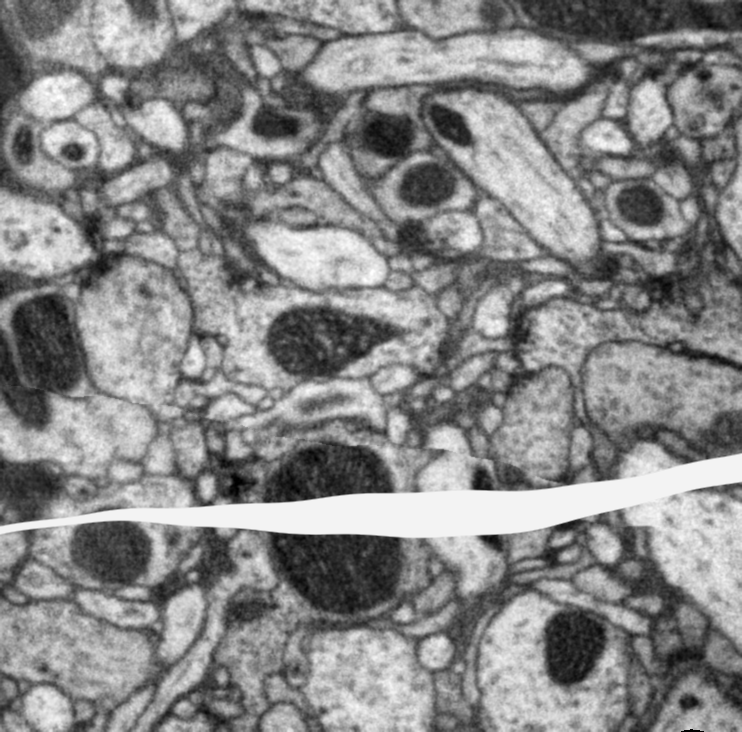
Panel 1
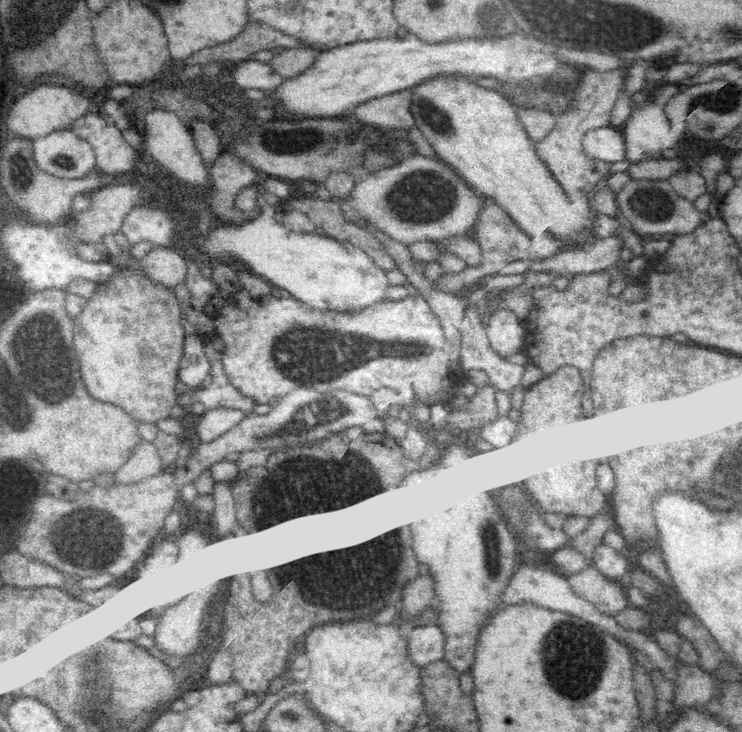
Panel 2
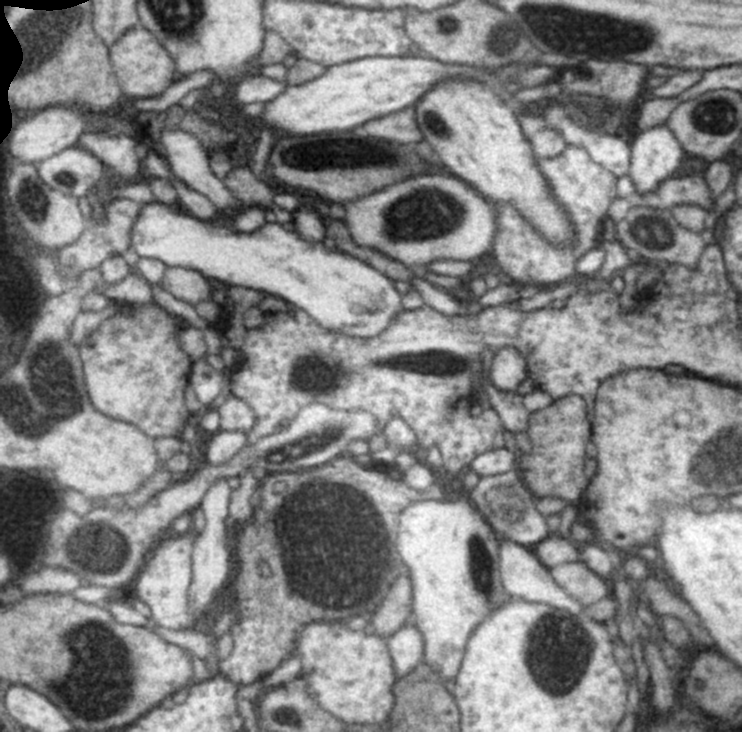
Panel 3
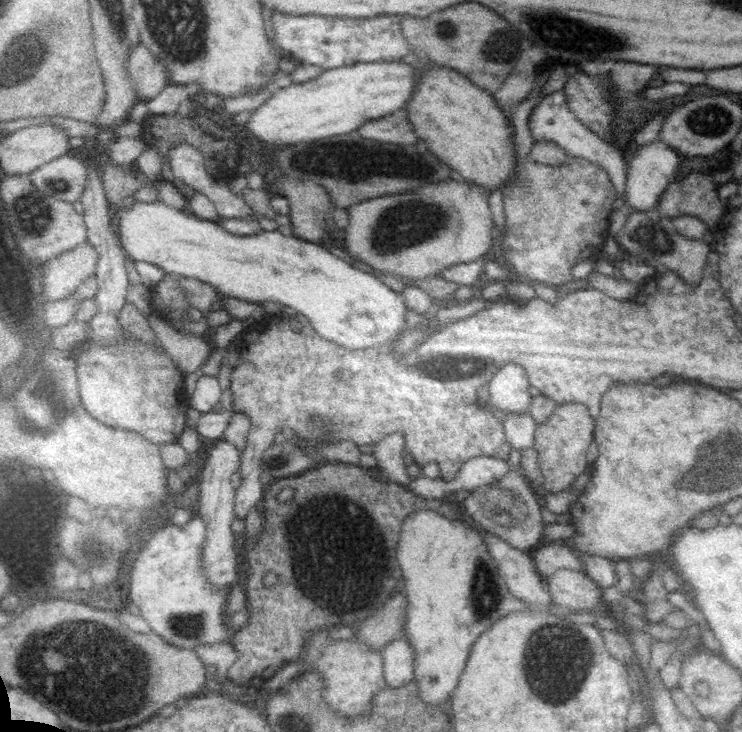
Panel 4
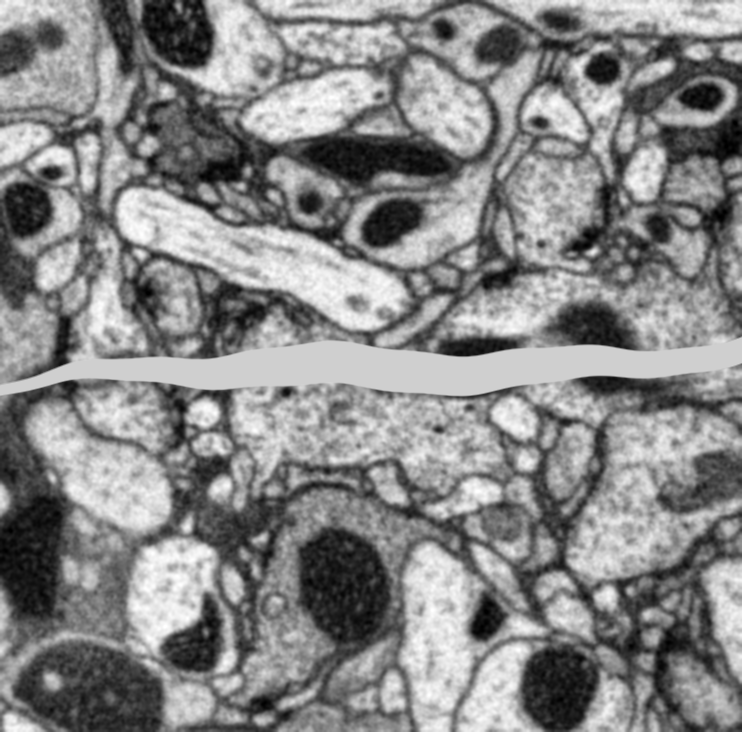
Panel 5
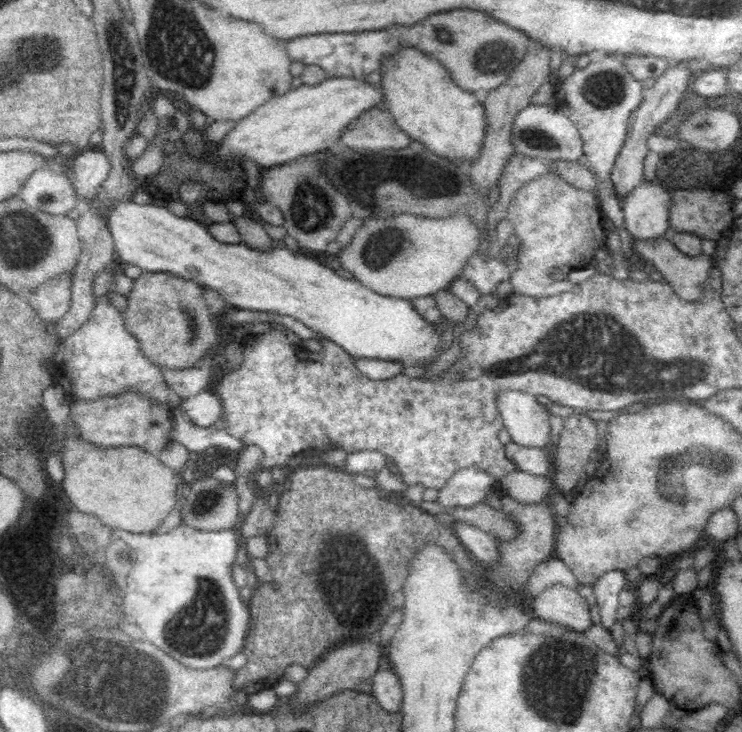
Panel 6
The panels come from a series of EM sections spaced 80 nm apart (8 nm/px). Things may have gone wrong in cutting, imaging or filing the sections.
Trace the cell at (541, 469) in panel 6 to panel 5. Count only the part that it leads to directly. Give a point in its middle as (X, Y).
(526, 461)

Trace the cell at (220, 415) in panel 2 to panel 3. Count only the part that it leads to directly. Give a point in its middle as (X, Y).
(227, 445)

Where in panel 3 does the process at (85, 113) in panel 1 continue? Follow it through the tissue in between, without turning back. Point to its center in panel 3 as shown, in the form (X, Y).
(120, 153)

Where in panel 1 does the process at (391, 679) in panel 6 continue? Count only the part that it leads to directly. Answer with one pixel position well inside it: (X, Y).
(435, 652)

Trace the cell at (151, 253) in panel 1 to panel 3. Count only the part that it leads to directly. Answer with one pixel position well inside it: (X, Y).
(185, 285)

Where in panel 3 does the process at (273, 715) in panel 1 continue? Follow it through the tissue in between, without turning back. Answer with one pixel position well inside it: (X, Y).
(424, 713)

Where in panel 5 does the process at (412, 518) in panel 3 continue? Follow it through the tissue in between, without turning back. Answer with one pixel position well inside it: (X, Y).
(453, 618)

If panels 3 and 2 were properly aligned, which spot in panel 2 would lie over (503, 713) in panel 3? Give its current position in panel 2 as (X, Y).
(516, 725)

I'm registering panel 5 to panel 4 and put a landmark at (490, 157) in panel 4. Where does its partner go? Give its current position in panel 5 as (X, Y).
(489, 145)

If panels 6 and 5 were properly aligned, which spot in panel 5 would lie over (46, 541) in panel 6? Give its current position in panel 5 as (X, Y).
(46, 547)

